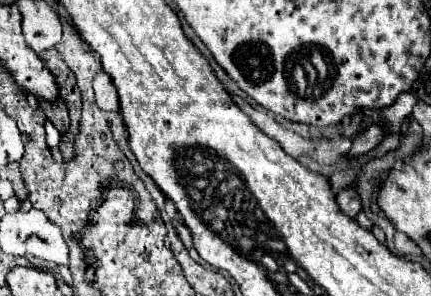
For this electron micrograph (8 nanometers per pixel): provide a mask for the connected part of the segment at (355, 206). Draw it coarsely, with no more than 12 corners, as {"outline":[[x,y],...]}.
{"outline":[[345,187],[337,203],[349,217],[361,211],[355,187]]}

